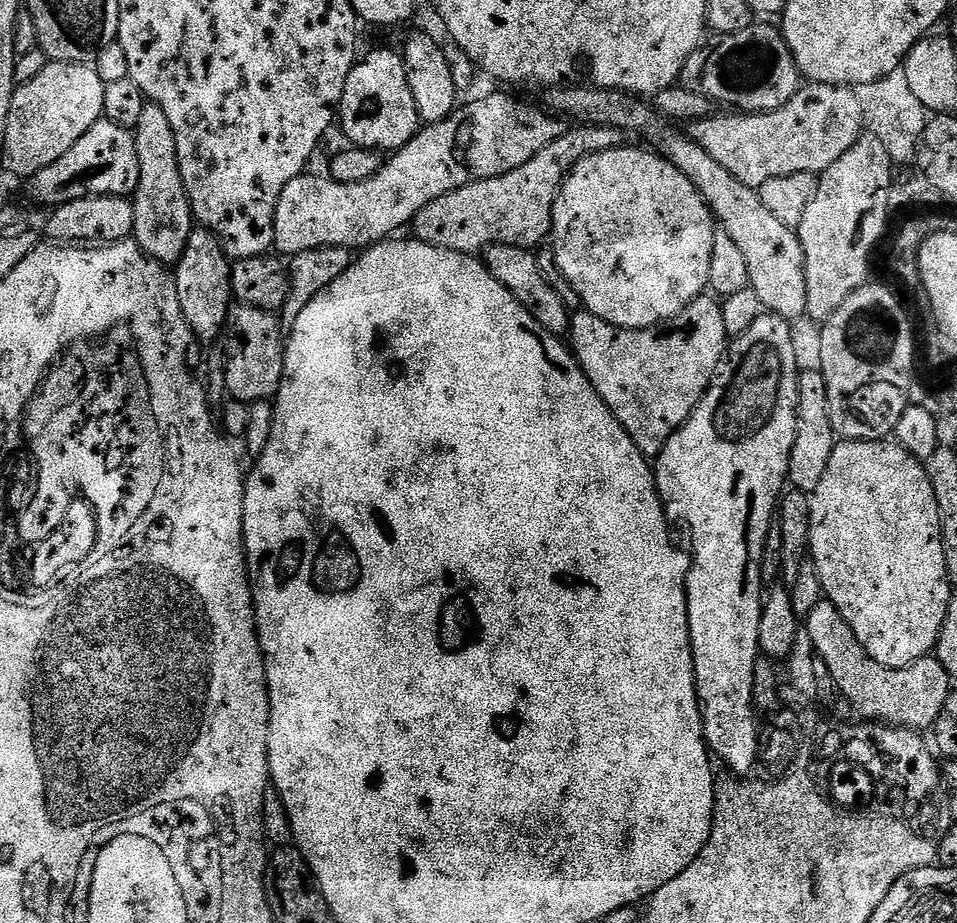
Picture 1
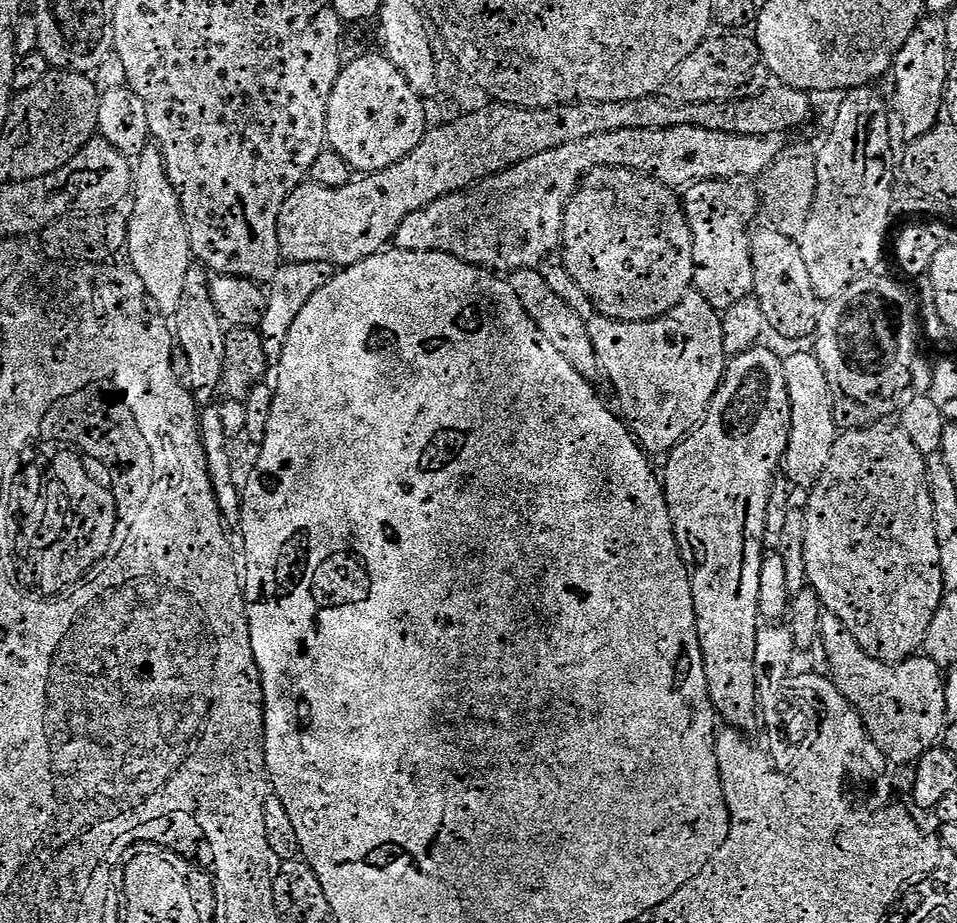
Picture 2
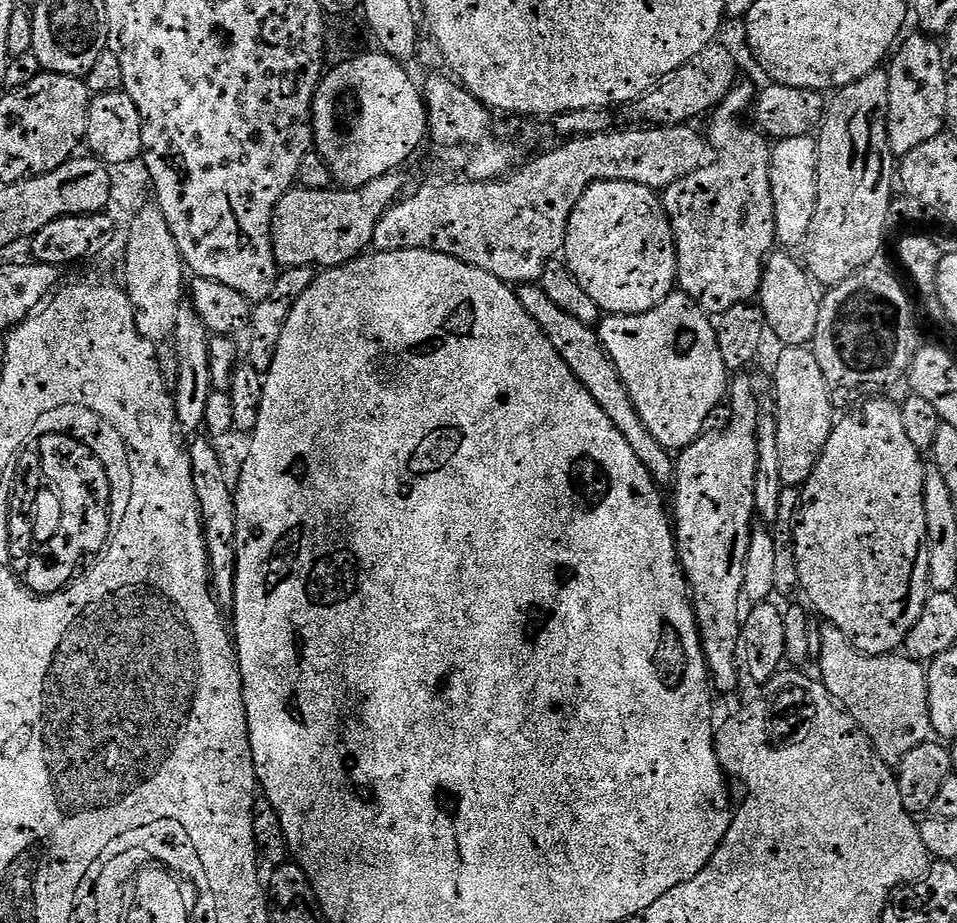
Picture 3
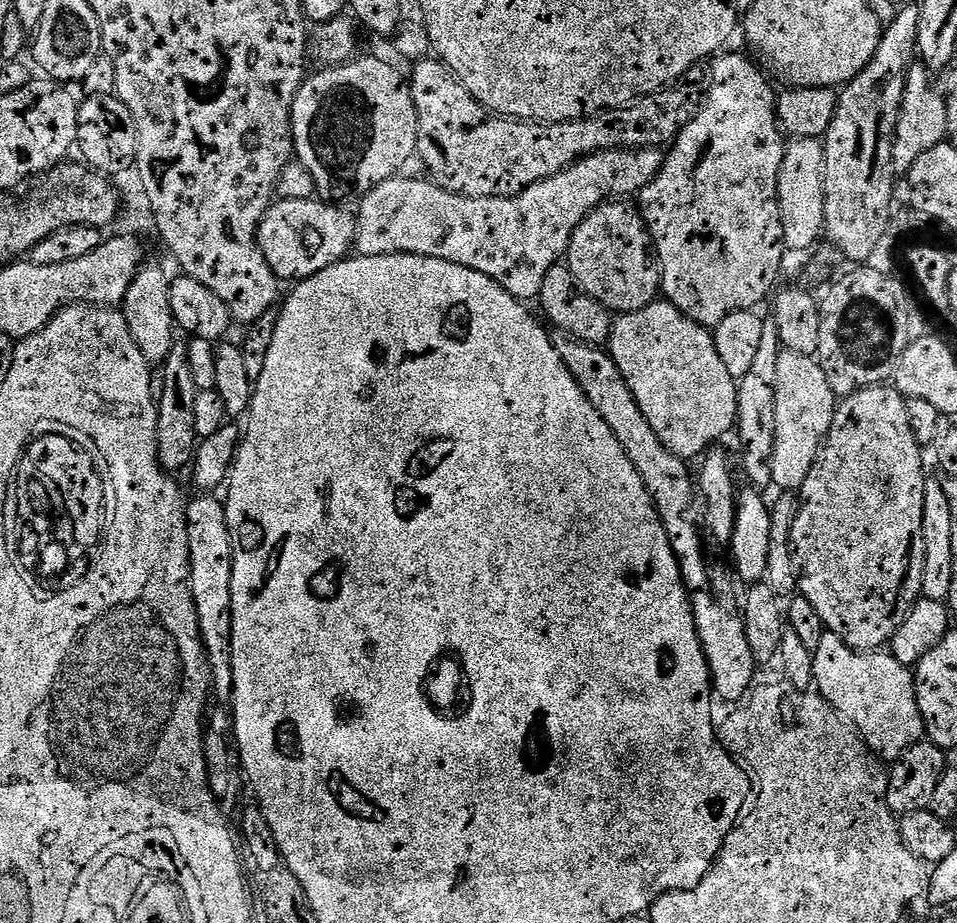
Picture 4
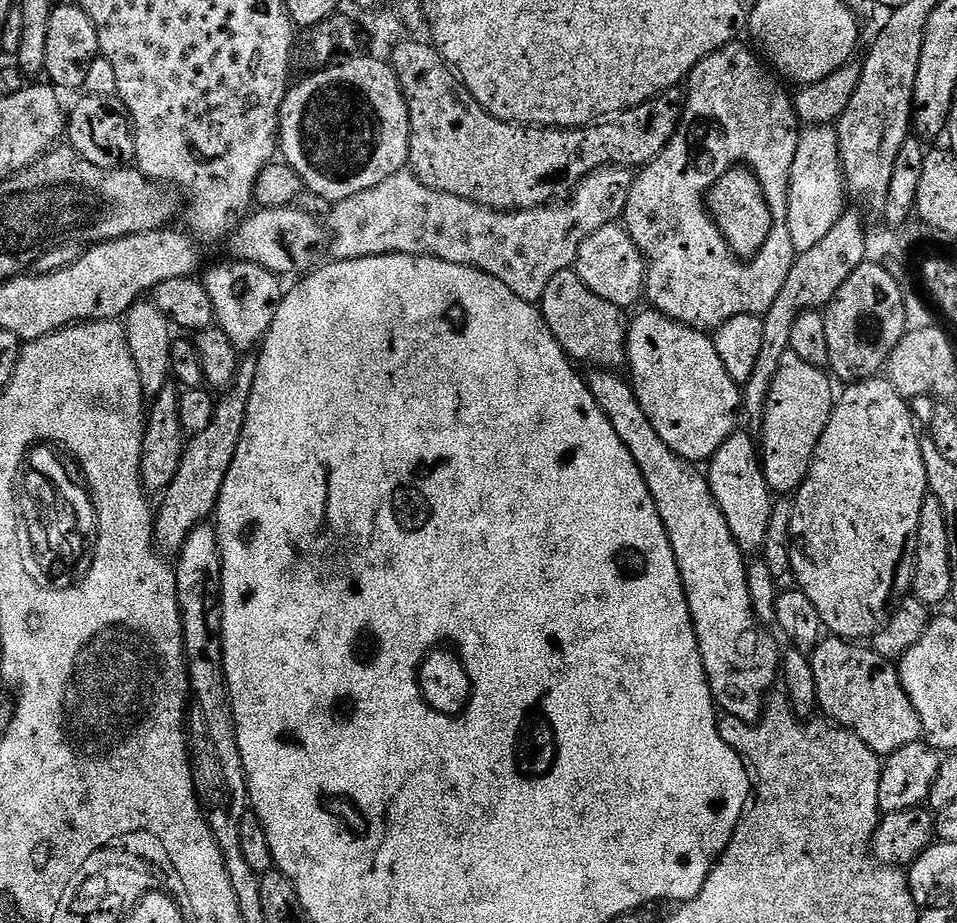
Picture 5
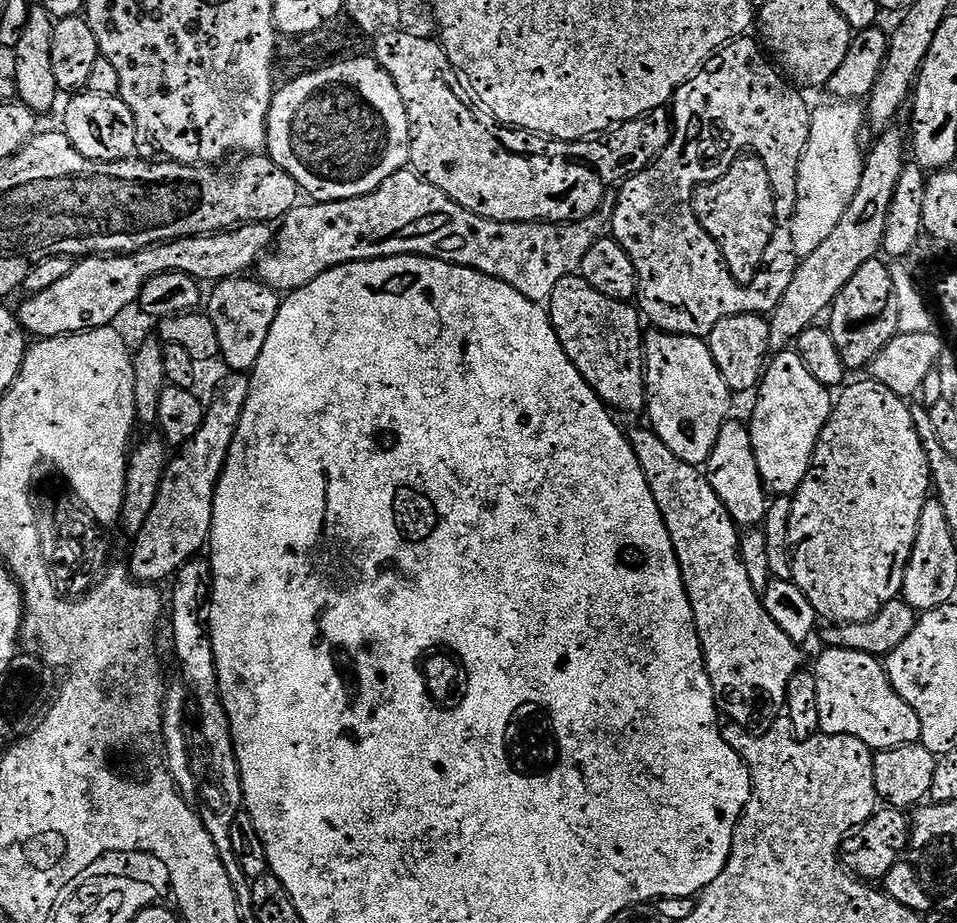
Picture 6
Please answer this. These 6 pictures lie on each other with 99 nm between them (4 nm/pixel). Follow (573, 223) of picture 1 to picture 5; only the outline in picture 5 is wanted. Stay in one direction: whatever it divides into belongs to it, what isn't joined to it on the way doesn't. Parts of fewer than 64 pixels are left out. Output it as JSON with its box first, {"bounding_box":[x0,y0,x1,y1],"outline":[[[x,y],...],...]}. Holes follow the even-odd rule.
{"bounding_box":[574,222,646,310],"outline":[[[616,222],[603,224],[590,238],[582,242],[576,255],[574,271],[598,298],[629,310],[635,306],[646,292],[646,265],[644,255],[638,250],[636,243],[630,238],[628,229]]]}

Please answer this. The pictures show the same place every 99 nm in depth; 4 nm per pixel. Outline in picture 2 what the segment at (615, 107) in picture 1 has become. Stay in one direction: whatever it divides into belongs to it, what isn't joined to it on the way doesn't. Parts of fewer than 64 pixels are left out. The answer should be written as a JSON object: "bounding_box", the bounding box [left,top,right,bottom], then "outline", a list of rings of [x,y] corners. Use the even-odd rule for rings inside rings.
{"bounding_box":[752,226,822,340],"outline":[[[764,226],[760,233],[757,231],[752,237],[752,265],[752,290],[761,303],[767,327],[788,340],[815,337],[822,301],[814,294],[814,282],[810,282],[799,243],[786,238],[786,234],[778,234],[774,227]]]}

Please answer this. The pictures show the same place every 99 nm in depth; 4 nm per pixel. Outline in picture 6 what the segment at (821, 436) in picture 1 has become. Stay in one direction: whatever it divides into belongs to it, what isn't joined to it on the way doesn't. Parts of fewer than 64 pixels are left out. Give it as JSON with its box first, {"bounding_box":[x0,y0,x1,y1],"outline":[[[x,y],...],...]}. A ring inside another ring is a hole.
{"bounding_box":[748,350,830,497],"outline":[[[796,350],[778,353],[763,369],[748,429],[760,481],[773,497],[795,493],[808,472],[816,439],[830,411],[830,396],[828,400],[819,379]]]}

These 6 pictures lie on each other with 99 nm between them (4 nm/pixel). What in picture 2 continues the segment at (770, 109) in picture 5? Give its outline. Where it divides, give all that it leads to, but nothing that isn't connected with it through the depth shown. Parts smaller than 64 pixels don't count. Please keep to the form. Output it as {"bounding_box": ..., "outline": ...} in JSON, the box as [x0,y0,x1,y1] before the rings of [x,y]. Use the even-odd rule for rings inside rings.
{"bounding_box":[682,180,762,310],"outline":[[[701,180],[689,187],[683,193],[682,203],[686,222],[690,226],[690,234],[694,238],[694,278],[692,279],[695,291],[710,302],[717,310],[725,310],[742,301],[747,296],[753,295],[752,283],[754,282],[754,266],[752,265],[752,237],[748,232],[756,212],[761,211],[762,200],[757,189],[739,188],[741,185],[727,180]]]}

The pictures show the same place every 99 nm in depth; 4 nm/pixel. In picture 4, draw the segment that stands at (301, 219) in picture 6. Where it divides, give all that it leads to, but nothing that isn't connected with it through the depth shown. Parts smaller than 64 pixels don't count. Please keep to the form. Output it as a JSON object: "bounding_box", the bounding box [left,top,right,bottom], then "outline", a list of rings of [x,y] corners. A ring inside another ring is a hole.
{"bounding_box":[354,148,665,302],"outline":[[[611,148],[595,152],[583,156],[566,170],[531,184],[517,196],[460,196],[457,192],[438,187],[431,179],[411,180],[405,174],[397,174],[359,197],[354,248],[362,256],[389,256],[401,252],[442,258],[446,262],[478,270],[498,281],[511,296],[532,302],[539,297],[542,281],[549,270],[565,259],[570,238],[580,223],[609,198],[635,197],[659,174],[664,157],[665,153],[660,148]]]}

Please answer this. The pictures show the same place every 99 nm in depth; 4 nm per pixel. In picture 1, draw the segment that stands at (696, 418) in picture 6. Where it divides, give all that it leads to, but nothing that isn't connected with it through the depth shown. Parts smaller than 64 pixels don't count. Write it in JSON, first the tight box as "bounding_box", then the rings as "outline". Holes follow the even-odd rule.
{"bounding_box":[570,294,730,457],"outline":[[[708,294],[699,296],[667,326],[654,328],[616,328],[587,310],[577,311],[571,317],[570,348],[576,361],[596,393],[604,399],[606,406],[610,406],[618,422],[622,422],[645,457],[659,457],[668,439],[693,419],[692,411],[707,394],[712,384],[712,375],[719,370],[724,360],[724,351],[730,345],[724,309],[719,299],[716,301],[711,298],[716,299]]]}

